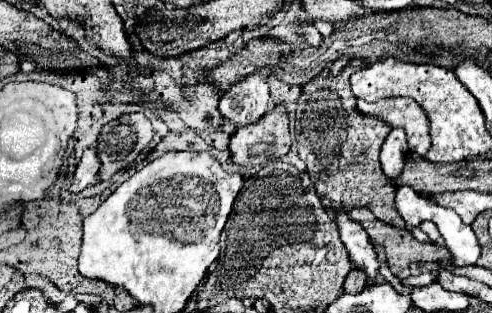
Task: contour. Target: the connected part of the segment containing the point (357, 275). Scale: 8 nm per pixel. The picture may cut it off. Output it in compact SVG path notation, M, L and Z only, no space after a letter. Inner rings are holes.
M353 268L345 280L345 292L361 292L367 284L365 272L361 272L361 268Z

